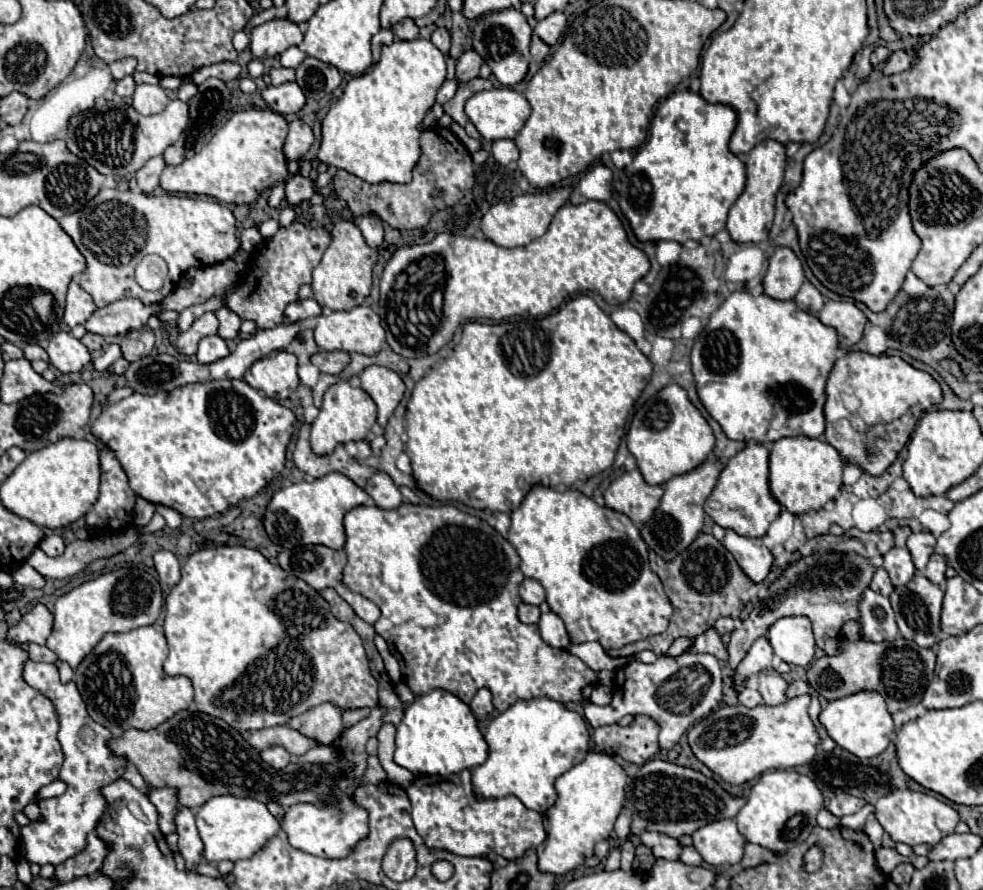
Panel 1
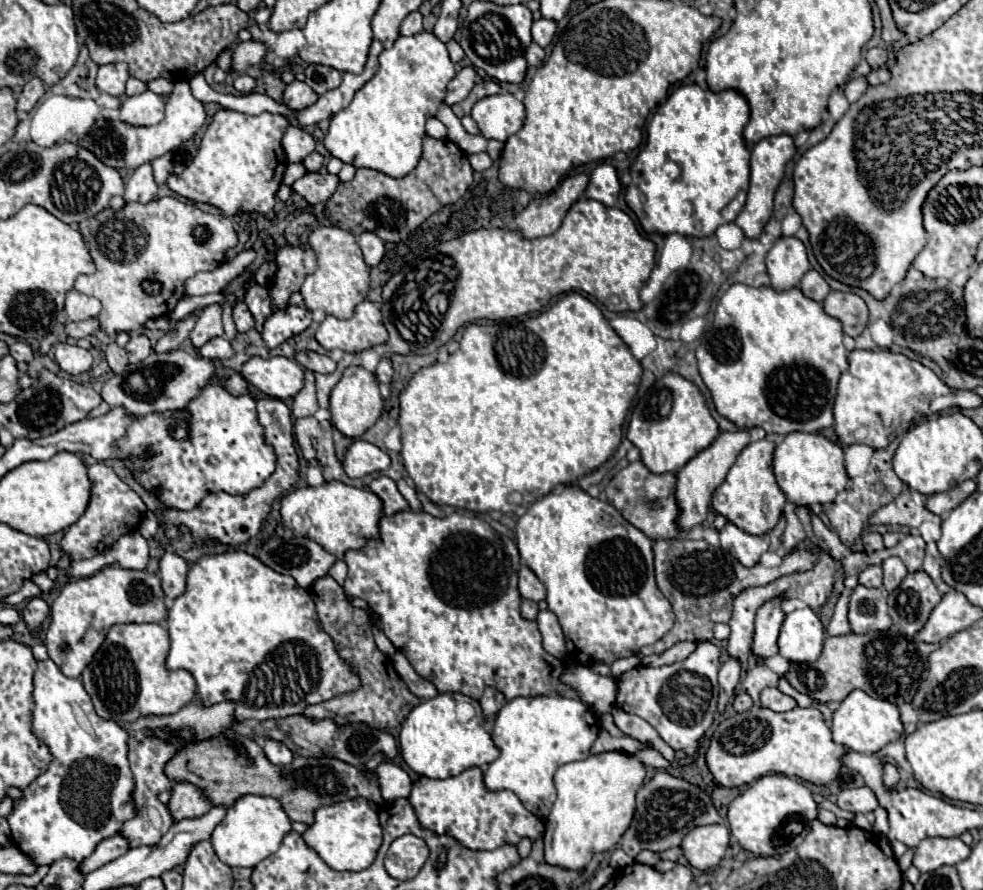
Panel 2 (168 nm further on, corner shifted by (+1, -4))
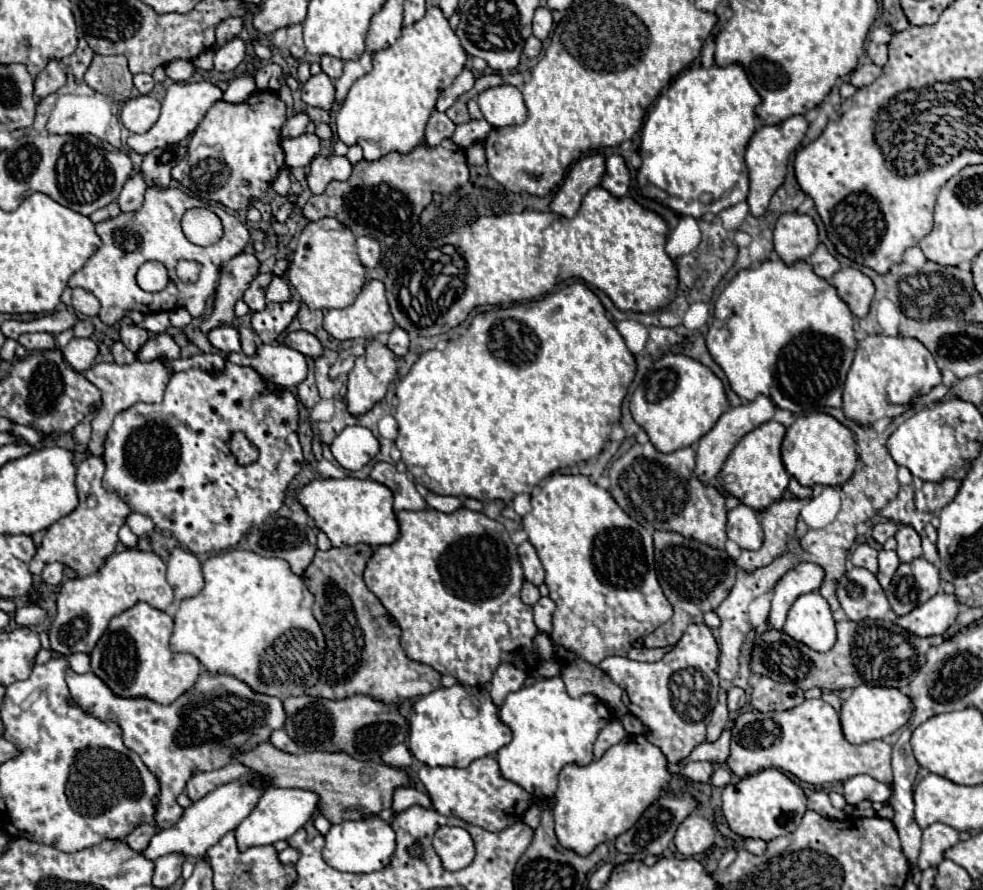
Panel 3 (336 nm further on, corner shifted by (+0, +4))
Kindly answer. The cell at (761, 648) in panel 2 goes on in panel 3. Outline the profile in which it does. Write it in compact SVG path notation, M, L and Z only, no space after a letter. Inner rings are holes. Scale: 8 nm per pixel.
M801 562L795 568L791 568L775 586L771 612L769 612L769 624L781 630L791 604L801 594L819 590L823 578L825 578L825 570L813 562Z

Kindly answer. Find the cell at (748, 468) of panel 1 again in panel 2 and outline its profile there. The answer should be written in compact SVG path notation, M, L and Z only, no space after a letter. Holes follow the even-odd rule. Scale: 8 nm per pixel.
M766 438L748 444L726 474L726 480L716 488L712 496L712 508L746 534L768 534L780 520L782 508L786 504L786 496L778 488L772 472L772 448L774 442Z

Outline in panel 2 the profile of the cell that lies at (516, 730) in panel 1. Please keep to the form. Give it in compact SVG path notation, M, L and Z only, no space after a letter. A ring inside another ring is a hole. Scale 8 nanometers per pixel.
M562 696L514 698L502 706L494 722L492 740L500 756L484 768L484 786L492 792L510 790L540 820L546 820L554 804L554 772L568 762L590 756L590 746L598 736L600 722L592 708L580 700Z

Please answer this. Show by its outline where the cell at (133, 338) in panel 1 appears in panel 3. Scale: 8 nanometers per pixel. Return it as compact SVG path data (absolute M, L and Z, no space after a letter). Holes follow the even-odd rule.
M127 324L119 330L119 340L131 350L131 352L139 352L139 348L147 342L149 332L137 324Z

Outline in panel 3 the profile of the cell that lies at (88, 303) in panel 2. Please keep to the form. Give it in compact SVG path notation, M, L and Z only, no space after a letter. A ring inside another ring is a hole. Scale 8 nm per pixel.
M73 288L73 310L83 316L97 316L99 314L99 300L89 290Z

